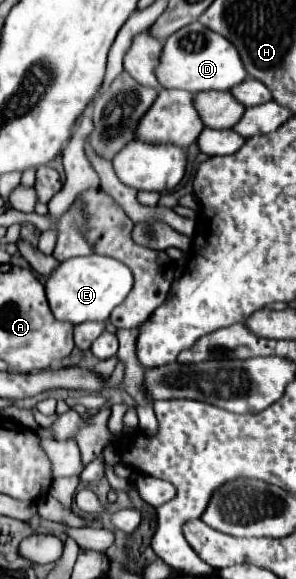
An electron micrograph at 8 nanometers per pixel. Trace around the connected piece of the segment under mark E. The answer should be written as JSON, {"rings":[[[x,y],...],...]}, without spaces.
{"rings":[[[84,256],[60,262],[56,272],[48,276],[46,298],[56,320],[66,320],[72,324],[80,322],[104,322],[110,312],[126,298],[132,288],[132,272],[126,264],[108,256]]]}

